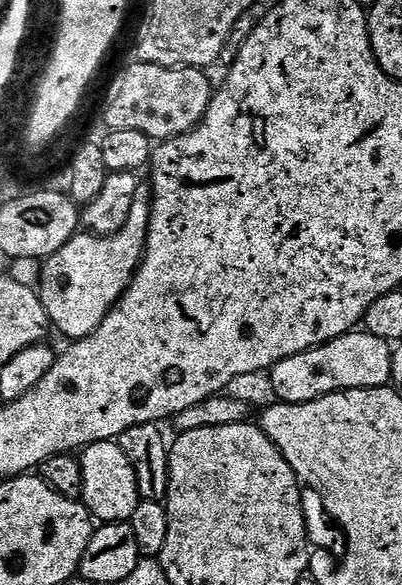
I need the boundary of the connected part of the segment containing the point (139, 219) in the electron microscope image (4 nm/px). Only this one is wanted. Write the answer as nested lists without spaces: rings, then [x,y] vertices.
[[[139,194],[133,201],[133,210],[129,213],[129,221],[121,225],[117,233],[109,237],[77,233],[63,248],[42,264],[43,280],[37,283],[39,299],[45,305],[45,313],[51,318],[51,327],[61,334],[68,335],[68,340],[83,339],[93,334],[105,321],[105,317],[114,309],[115,304],[127,292],[135,271],[143,260],[143,251],[147,247],[147,230],[151,220],[151,204],[146,194]]]

